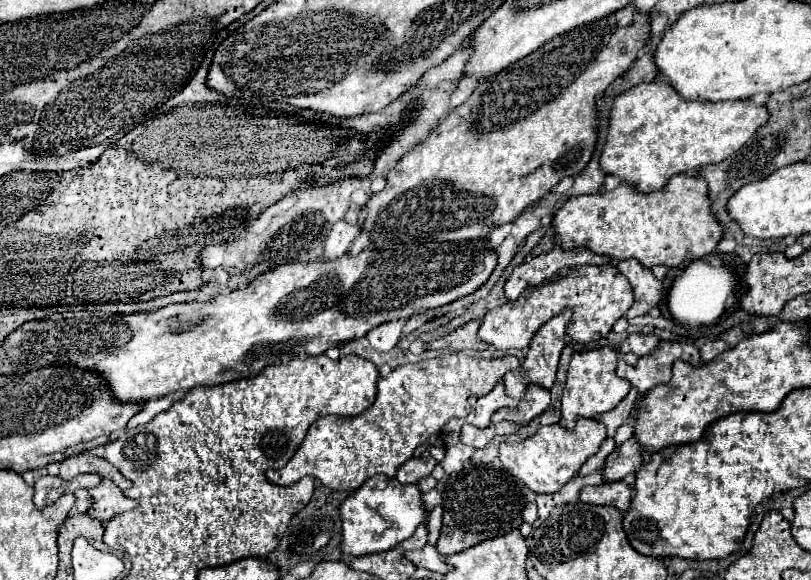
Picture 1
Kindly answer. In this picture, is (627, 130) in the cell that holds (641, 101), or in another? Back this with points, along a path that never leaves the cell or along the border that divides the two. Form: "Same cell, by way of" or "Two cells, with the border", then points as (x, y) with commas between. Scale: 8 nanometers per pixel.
Same cell, by way of (637, 122)

